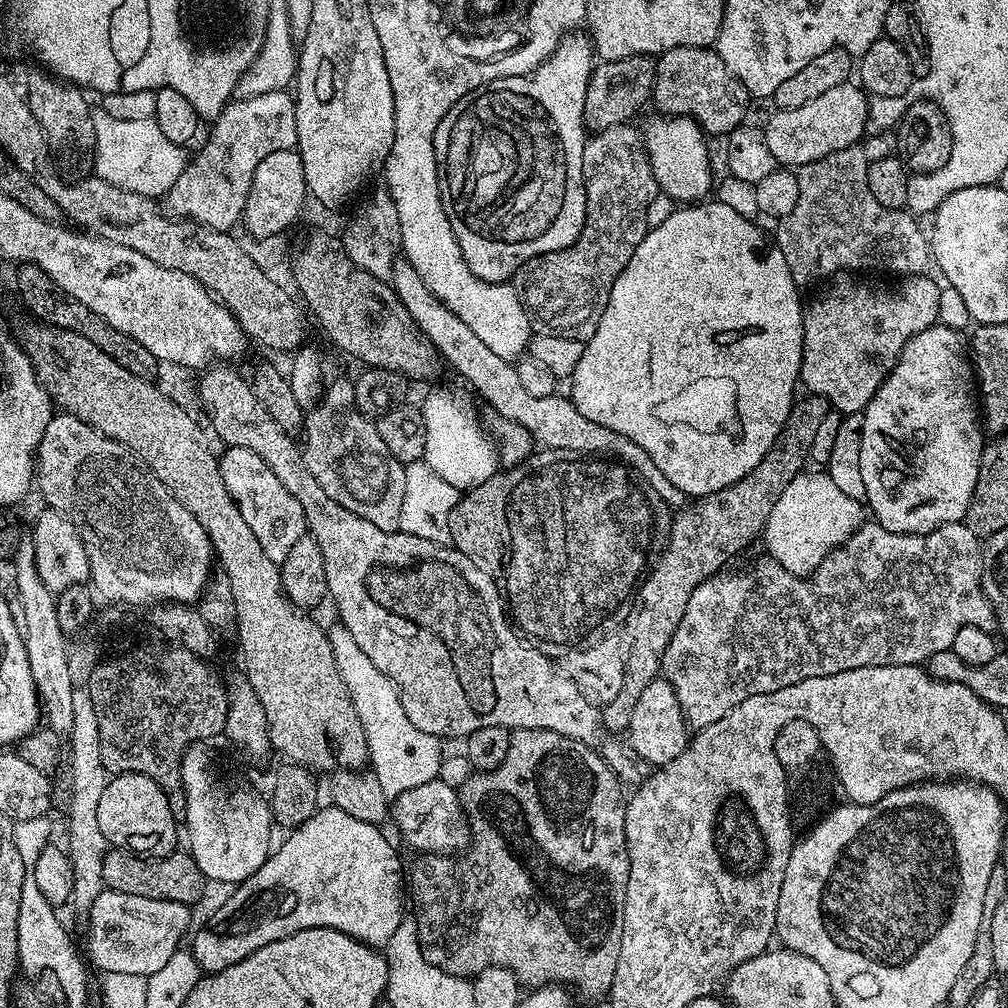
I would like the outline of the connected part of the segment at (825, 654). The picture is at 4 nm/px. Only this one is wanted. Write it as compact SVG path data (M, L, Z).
M865 522L854 535L849 536L840 547L834 549L828 557L817 566L812 575L803 578L790 574L774 559L763 558L753 568L745 572L732 572L729 576L717 574L708 580L703 580L690 594L690 602L686 602L686 614L682 614L682 622L678 622L678 630L670 638L660 663L663 679L674 686L674 694L680 703L684 715L684 723L689 729L699 730L710 726L710 722L718 722L738 702L754 694L770 694L774 690L782 690L782 686L794 686L794 682L802 682L806 678L822 678L830 674L842 674L850 670L858 670L858 666L890 666L891 664L923 665L931 656L939 652L949 651L958 638L958 632L966 626L978 626L982 630L995 633L996 615L992 604L982 590L982 540L965 526L959 524L943 524L932 532L922 534L898 534L886 530L875 522Z

